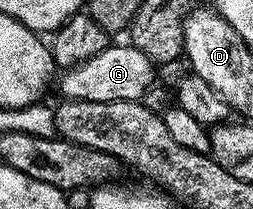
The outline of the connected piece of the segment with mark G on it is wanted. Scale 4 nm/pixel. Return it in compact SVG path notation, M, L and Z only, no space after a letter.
M112 43L106 51L94 55L94 59L63 70L58 77L59 96L70 101L138 101L152 85L152 69L153 62L131 43Z

